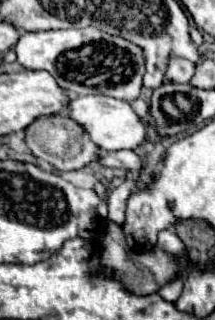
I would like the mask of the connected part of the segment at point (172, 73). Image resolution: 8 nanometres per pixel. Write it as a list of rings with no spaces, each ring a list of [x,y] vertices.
[[[171,55],[163,83],[187,83],[193,77],[193,73],[195,73],[195,65],[191,61]]]

